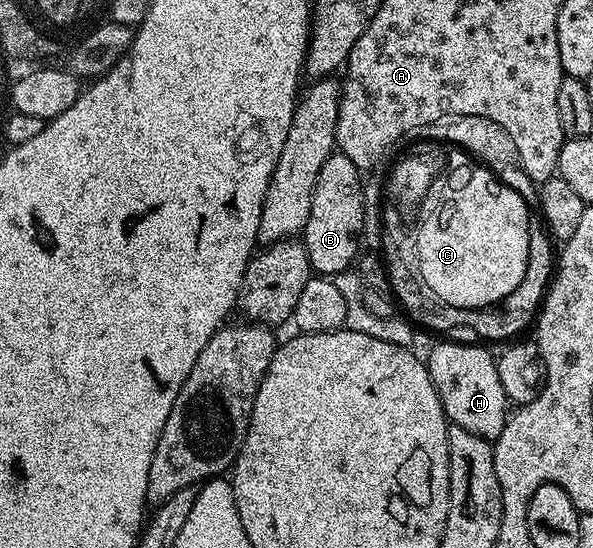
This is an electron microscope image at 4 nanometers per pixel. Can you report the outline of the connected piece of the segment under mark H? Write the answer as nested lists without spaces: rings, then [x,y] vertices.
[[[450,339],[439,340],[442,342],[432,346],[430,357],[425,358],[430,378],[446,412],[446,420],[450,425],[464,427],[464,431],[472,431],[472,435],[480,435],[493,443],[504,431],[508,416],[508,402],[504,387],[500,387],[497,360],[481,344],[457,345],[446,340]]]

